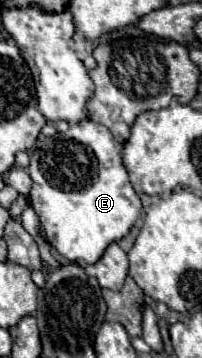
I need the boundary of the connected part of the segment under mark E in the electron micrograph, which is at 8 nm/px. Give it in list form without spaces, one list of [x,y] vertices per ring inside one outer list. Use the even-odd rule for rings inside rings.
[[[90,119],[74,123],[66,133],[54,137],[40,135],[28,173],[32,177],[30,203],[46,239],[70,261],[88,265],[98,261],[106,247],[126,237],[140,217],[142,203],[122,165],[122,145],[106,127]]]

